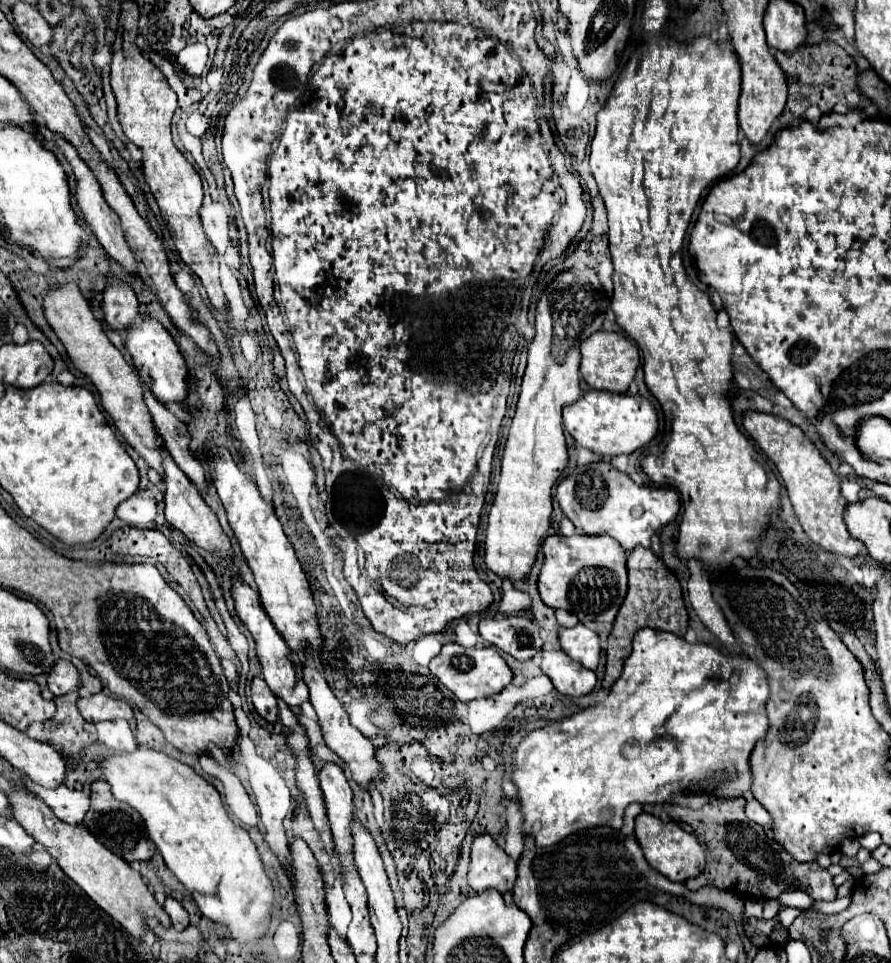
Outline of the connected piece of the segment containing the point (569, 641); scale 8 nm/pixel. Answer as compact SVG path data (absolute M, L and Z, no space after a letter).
M576 624L572 628L560 628L558 642L562 650L574 660L578 660L584 668L596 670L600 658L600 638L594 630L586 628L584 624Z

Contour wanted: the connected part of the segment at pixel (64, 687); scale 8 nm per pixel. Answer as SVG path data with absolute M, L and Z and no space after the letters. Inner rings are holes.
M56 660L54 668L50 668L48 674L48 688L54 696L62 696L66 692L80 688L80 676L72 662L68 660Z

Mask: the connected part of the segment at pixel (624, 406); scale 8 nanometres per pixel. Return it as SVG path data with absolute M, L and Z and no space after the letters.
M588 390L578 402L564 408L564 426L578 446L588 448L602 458L614 458L646 446L658 432L658 414L650 400L642 396L636 398L608 390Z

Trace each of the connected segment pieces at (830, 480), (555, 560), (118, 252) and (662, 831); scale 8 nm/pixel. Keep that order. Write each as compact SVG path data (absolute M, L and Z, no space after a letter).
M746 412L744 428L762 448L762 452L776 464L792 500L794 514L806 536L820 548L840 556L852 558L864 552L864 544L860 540L854 540L844 524L844 510L848 506L848 500L840 494L840 476L830 468L826 458L806 438L806 434L798 426L792 426L788 420L762 412Z
M548 536L544 540L544 566L538 578L538 590L544 604L556 608L564 608L580 618L580 622L614 622L616 612L626 596L626 550L618 546L610 536Z
M58 140L56 146L64 150L64 154L66 154L70 166L72 166L72 170L74 170L74 176L76 176L76 182L78 182L76 198L78 198L78 206L80 206L80 210L82 210L82 214L84 214L86 224L88 224L90 230L96 234L98 242L100 242L102 248L108 252L108 256L110 256L112 260L116 260L116 262L118 262L118 264L120 264L128 274L138 276L138 266L136 266L136 260L134 260L134 256L132 256L132 250L130 250L128 244L126 244L126 238L124 238L124 232L122 232L122 226L120 226L120 218L118 218L118 214L116 214L116 212L106 204L98 180L94 178L94 174L90 172L90 168L80 160L78 152L76 152L68 142Z
M642 812L636 816L636 830L634 832L636 832L636 838L642 846L642 852L644 852L644 858L648 860L648 864L672 882L686 882L688 878L698 876L702 872L702 868L706 866L704 850L698 844L698 840L692 834L684 832L674 822L666 824L660 818L656 818L648 812Z

